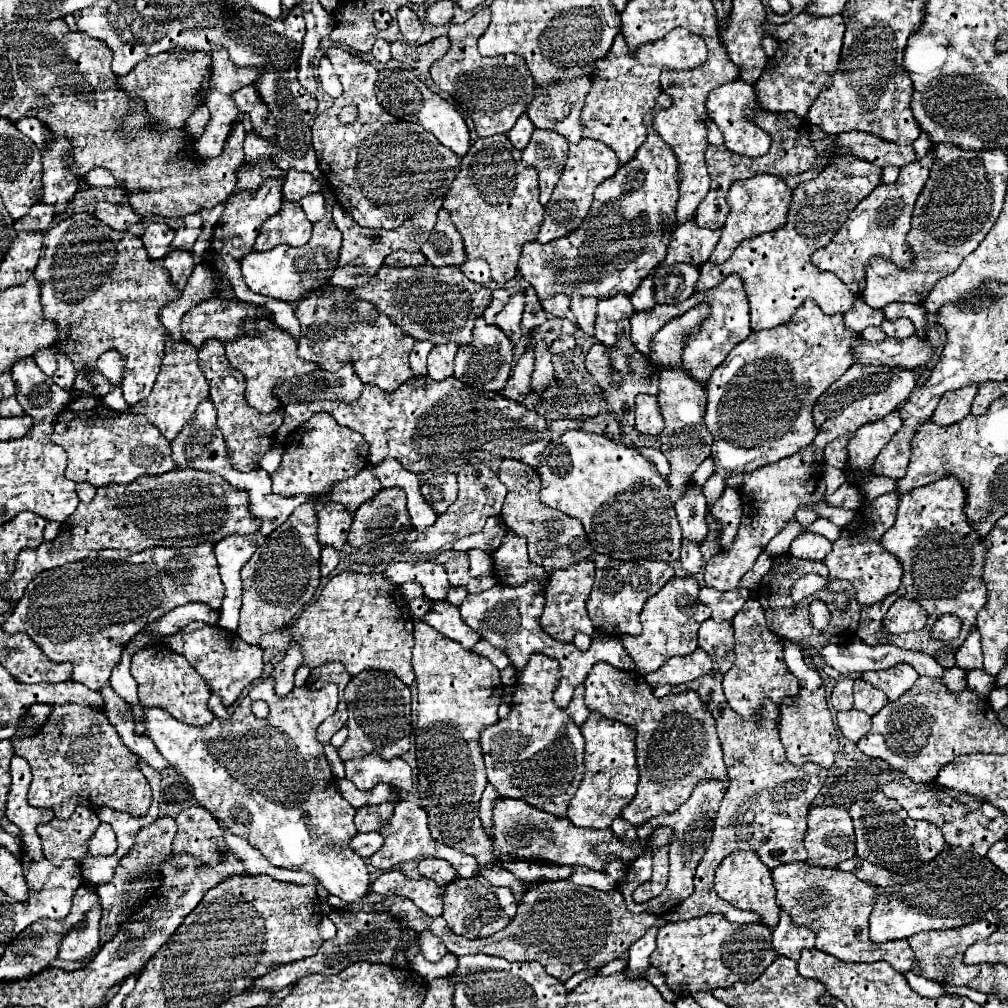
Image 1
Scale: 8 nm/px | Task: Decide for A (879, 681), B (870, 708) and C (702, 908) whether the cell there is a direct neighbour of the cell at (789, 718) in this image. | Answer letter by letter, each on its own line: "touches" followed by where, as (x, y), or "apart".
A: apart
B: apart
C: touches (784, 749)

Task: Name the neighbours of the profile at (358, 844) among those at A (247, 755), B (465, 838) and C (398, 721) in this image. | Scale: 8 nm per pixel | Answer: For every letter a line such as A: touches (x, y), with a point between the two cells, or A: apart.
A: touches (352, 849)
B: apart
C: apart

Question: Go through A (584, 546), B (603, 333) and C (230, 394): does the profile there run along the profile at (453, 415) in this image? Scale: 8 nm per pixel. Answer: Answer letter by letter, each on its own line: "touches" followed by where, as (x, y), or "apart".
A: touches (520, 461)
B: apart
C: touches (280, 425)

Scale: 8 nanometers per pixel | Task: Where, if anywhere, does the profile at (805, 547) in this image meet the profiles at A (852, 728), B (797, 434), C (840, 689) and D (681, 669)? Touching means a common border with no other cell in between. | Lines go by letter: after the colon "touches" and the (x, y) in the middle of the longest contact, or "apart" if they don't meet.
A: apart
B: apart
C: apart
D: apart

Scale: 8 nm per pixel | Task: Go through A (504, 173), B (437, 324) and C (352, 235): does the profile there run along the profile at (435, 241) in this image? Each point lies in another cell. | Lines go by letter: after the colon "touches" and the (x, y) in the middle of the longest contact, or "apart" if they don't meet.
A: touches (457, 229)
B: touches (442, 265)
C: touches (432, 229)

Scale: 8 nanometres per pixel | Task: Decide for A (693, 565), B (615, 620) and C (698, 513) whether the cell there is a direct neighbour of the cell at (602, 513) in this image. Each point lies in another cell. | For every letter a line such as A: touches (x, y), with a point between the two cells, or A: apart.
A: touches (680, 551)
B: touches (634, 559)
C: touches (678, 521)

